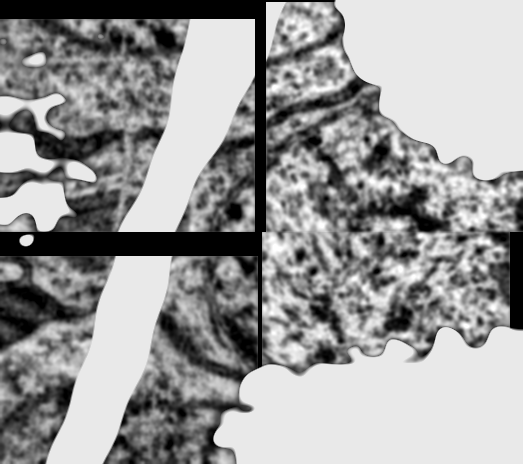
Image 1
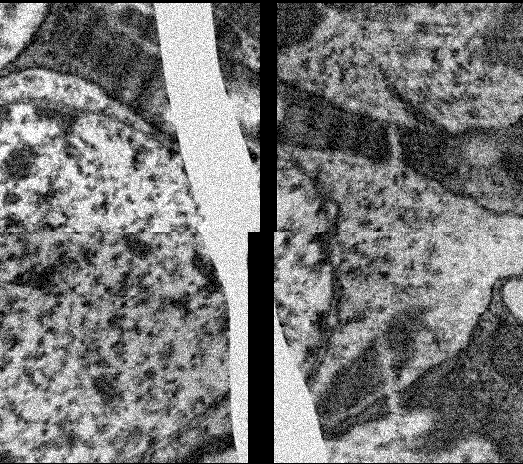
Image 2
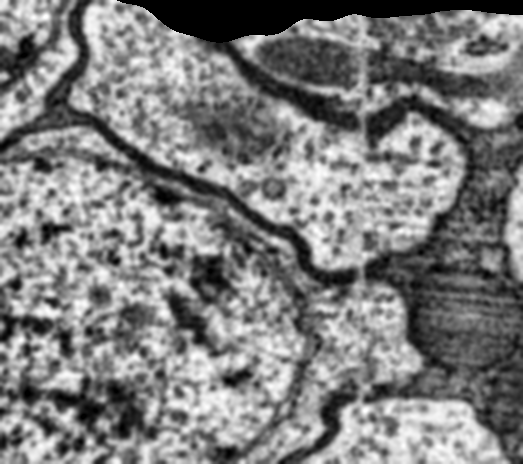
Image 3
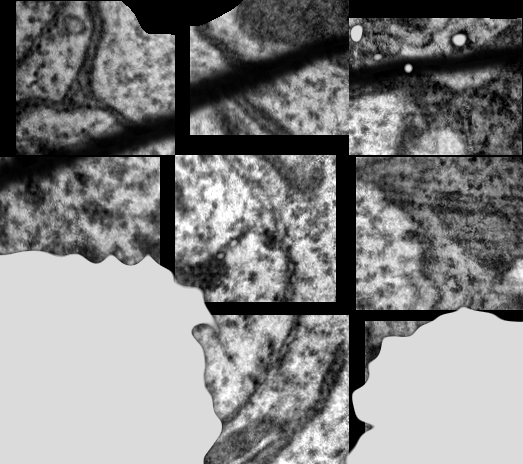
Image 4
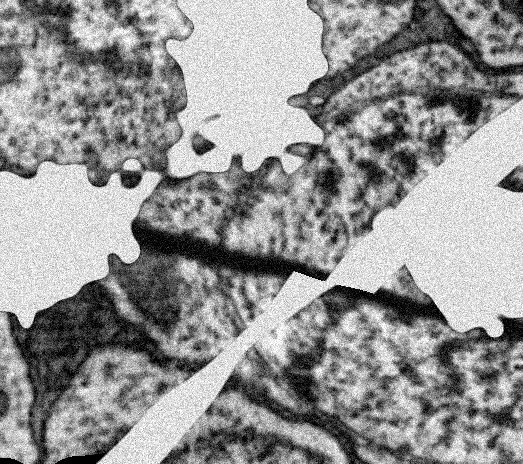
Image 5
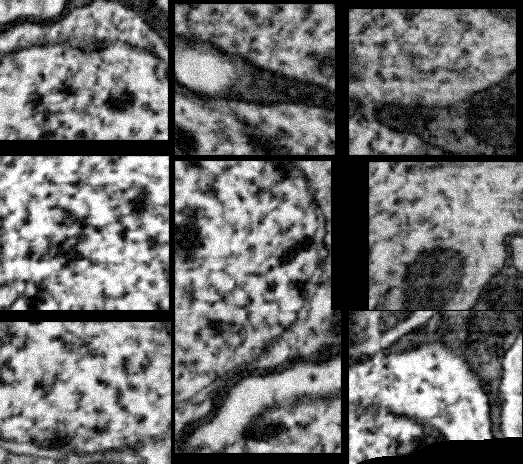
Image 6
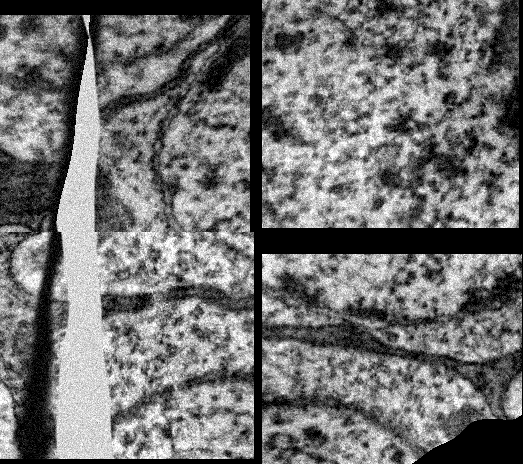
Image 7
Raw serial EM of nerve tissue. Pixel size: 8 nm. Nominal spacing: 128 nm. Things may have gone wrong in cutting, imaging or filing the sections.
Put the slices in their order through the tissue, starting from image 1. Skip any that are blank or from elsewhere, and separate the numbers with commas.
1, 7, 5, 6, 2, 4, 3

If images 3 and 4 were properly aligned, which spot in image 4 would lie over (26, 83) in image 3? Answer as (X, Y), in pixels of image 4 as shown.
(35, 67)

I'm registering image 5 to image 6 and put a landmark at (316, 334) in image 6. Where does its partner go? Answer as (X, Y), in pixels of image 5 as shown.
(238, 380)

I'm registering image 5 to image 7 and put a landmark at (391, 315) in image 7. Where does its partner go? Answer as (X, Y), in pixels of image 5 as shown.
(355, 113)

